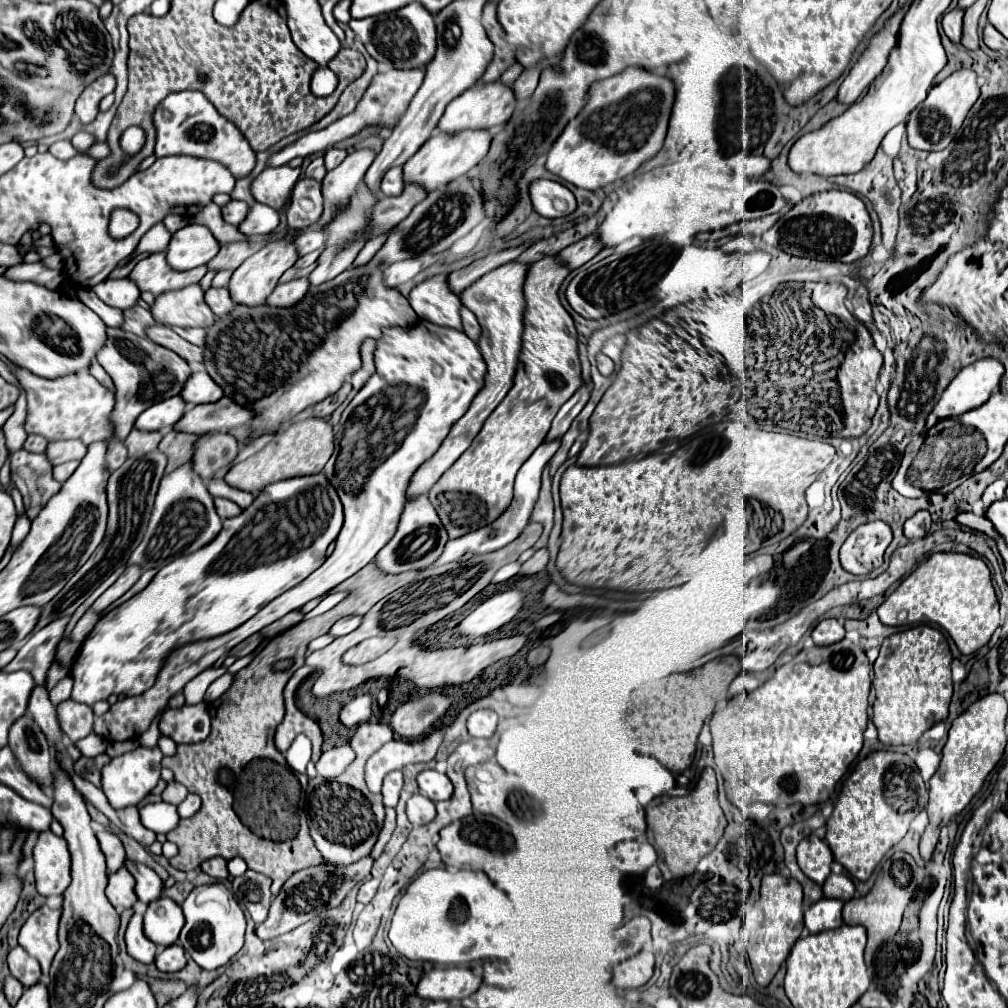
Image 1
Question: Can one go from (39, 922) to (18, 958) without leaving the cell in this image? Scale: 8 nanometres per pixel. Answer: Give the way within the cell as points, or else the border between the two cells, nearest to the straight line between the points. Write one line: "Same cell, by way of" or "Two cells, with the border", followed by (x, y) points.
Two cells, with the border (18, 945), (22, 946), (27, 951), (27, 954), (30, 954), (33, 958), (35, 958), (37, 962), (39, 962), (42, 974)

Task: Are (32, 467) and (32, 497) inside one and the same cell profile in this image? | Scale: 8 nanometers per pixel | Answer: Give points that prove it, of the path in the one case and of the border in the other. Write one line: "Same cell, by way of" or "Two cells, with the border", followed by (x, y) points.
Same cell, by way of (31, 482)

